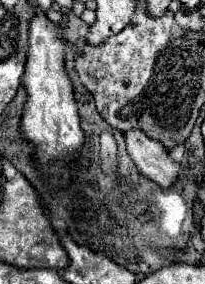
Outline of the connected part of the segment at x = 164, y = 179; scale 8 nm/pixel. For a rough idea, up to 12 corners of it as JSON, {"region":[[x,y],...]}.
{"region":[[127,131],[137,169],[163,189],[177,181],[179,163],[161,141]]}

